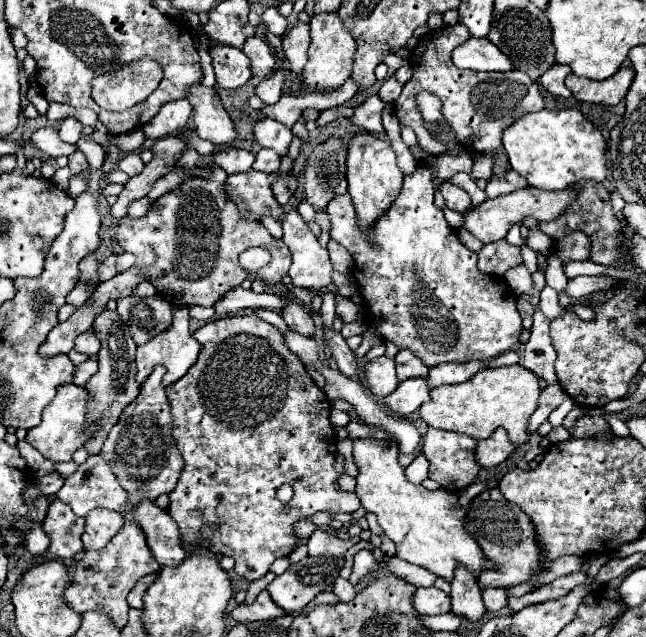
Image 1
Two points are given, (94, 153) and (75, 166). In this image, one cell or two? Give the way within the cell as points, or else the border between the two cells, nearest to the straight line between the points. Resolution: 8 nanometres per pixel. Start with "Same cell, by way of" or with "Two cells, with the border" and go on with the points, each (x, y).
Two cells, with the border (77, 149), (81, 150), (85, 154), (90, 169)

